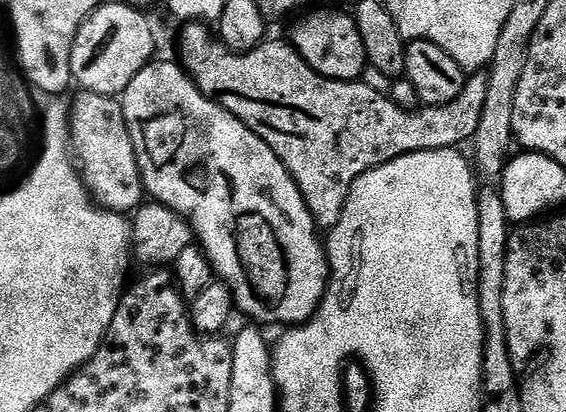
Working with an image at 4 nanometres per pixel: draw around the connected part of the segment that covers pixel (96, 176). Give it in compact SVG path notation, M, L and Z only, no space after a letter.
M88 90L76 95L75 103L72 101L69 106L69 121L71 153L79 174L87 185L87 191L104 210L130 215L144 205L145 191L122 101L118 97L101 96Z

